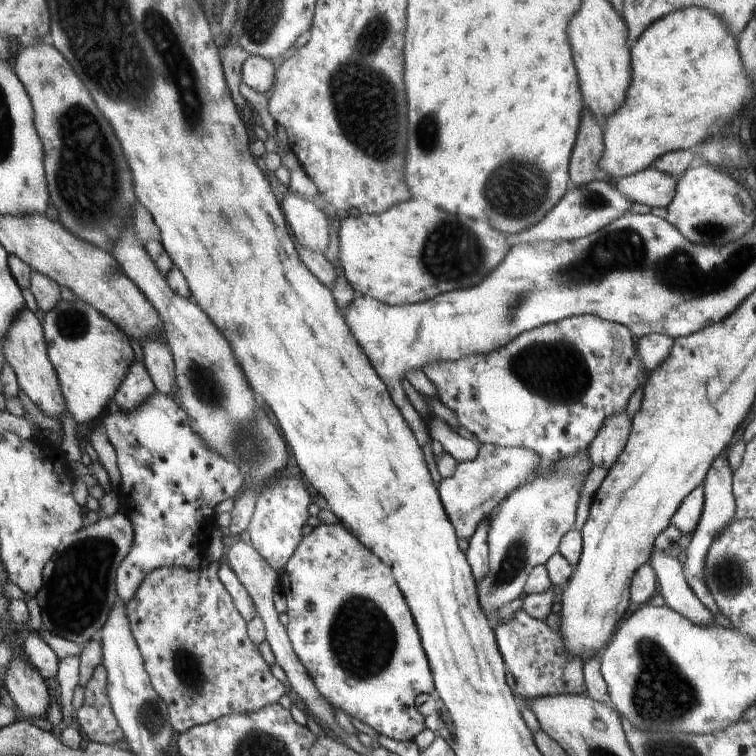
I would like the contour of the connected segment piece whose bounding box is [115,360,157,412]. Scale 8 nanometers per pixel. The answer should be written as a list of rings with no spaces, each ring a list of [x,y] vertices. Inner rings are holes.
[[[136,360],[130,371],[130,376],[116,395],[115,401],[122,412],[134,412],[157,392],[149,369],[145,364]]]

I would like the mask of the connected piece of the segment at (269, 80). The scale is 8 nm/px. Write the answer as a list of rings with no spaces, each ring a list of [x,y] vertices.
[[[248,55],[242,65],[242,81],[252,90],[260,94],[267,94],[275,81],[277,63],[270,58]]]

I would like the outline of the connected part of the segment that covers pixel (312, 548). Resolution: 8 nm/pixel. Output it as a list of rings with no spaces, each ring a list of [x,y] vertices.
[[[329,524],[318,525],[314,527],[312,532],[308,536],[303,536],[303,540],[298,544],[294,555],[288,560],[288,563],[284,566],[284,574],[286,574],[286,580],[288,580],[288,590],[284,590],[286,593],[286,599],[288,601],[288,626],[286,626],[287,636],[289,637],[291,646],[294,653],[298,656],[300,662],[307,671],[307,674],[312,678],[314,685],[319,689],[322,697],[334,708],[343,710],[349,714],[351,718],[357,718],[360,722],[367,724],[377,730],[382,735],[401,741],[409,741],[422,732],[424,728],[424,716],[416,710],[416,696],[422,694],[422,692],[432,692],[435,690],[433,684],[432,672],[424,653],[420,636],[418,636],[418,630],[416,630],[416,622],[410,614],[410,608],[404,600],[404,594],[400,592],[390,568],[386,564],[382,564],[372,552],[368,552],[366,546],[360,544],[360,540],[357,540],[353,534],[344,525]]]

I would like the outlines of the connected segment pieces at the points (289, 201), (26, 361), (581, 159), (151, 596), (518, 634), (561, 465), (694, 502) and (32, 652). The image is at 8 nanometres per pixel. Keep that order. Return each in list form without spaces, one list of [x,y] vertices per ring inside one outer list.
[[[294,191],[286,192],[282,200],[286,220],[294,231],[294,238],[306,250],[324,254],[328,246],[328,222],[320,208],[308,199],[300,198]]]
[[[27,307],[25,310],[25,314],[14,324],[13,331],[10,332],[9,339],[4,344],[4,354],[7,362],[16,369],[23,391],[36,406],[39,406],[44,415],[56,418],[61,424],[63,424],[64,417],[74,420],[74,414],[70,412],[65,393],[62,390],[57,368],[49,355],[49,341],[45,334],[45,325],[40,322],[36,312],[32,312]]]
[[[586,109],[570,163],[570,180],[574,181],[575,187],[590,184],[590,180],[594,178],[596,162],[602,158],[602,150],[605,150],[598,123],[594,120],[594,114]]]
[[[209,562],[206,568],[199,566],[187,568],[184,566],[168,566],[159,567],[151,571],[146,580],[142,582],[137,595],[127,605],[127,614],[130,618],[130,631],[138,649],[140,650],[146,673],[149,675],[152,687],[156,693],[165,701],[168,708],[168,718],[173,730],[179,733],[184,733],[192,730],[194,726],[204,725],[211,721],[221,719],[222,716],[230,713],[253,713],[254,711],[261,711],[266,706],[278,703],[280,696],[284,694],[284,684],[278,682],[272,675],[271,666],[266,662],[265,658],[261,656],[259,646],[249,638],[248,629],[249,624],[245,618],[240,615],[240,612],[233,604],[233,599],[225,590],[220,580],[220,564],[219,562]]]
[[[520,608],[508,622],[496,625],[496,638],[501,656],[505,658],[506,668],[514,676],[517,682],[516,690],[523,698],[587,693],[583,676],[583,658],[570,658],[566,654],[565,641],[561,633],[550,629],[546,620],[537,620],[536,617],[530,616],[526,610]]]
[[[588,451],[558,460],[550,465],[550,472],[518,487],[488,519],[489,572],[478,584],[478,589],[482,609],[489,616],[524,594],[533,568],[546,565],[556,552],[560,552],[563,536],[574,526],[578,492],[584,474],[592,468],[590,462],[594,464]]]
[[[703,485],[694,488],[684,498],[682,504],[680,504],[674,516],[672,516],[671,523],[682,532],[683,536],[693,536],[694,530],[696,530],[696,526],[698,526],[698,522],[702,516],[705,500],[704,494]]]
[[[38,631],[26,635],[25,652],[30,663],[42,672],[48,682],[56,683],[60,675],[60,656]]]

